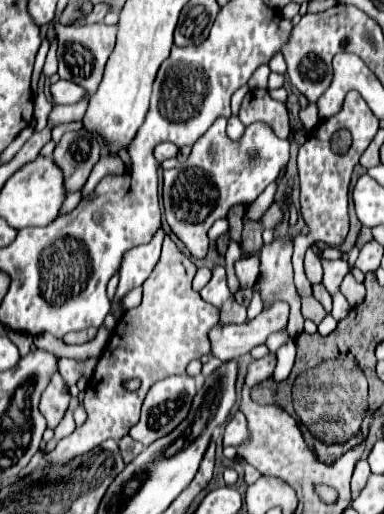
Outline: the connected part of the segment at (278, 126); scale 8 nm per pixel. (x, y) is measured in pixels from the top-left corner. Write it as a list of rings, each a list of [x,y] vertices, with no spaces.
[[[251,89],[245,95],[239,109],[239,119],[243,125],[265,121],[275,129],[281,139],[287,139],[289,135],[289,113],[285,103],[271,99],[265,89]]]

